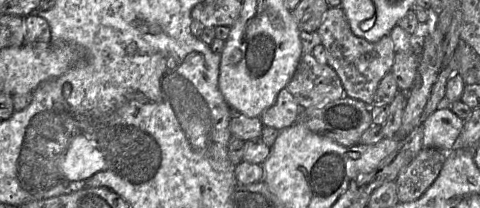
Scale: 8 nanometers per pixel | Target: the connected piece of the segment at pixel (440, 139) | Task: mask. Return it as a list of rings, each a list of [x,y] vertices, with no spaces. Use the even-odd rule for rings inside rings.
[[[449,107],[435,110],[423,123],[423,146],[451,151],[464,122]]]

